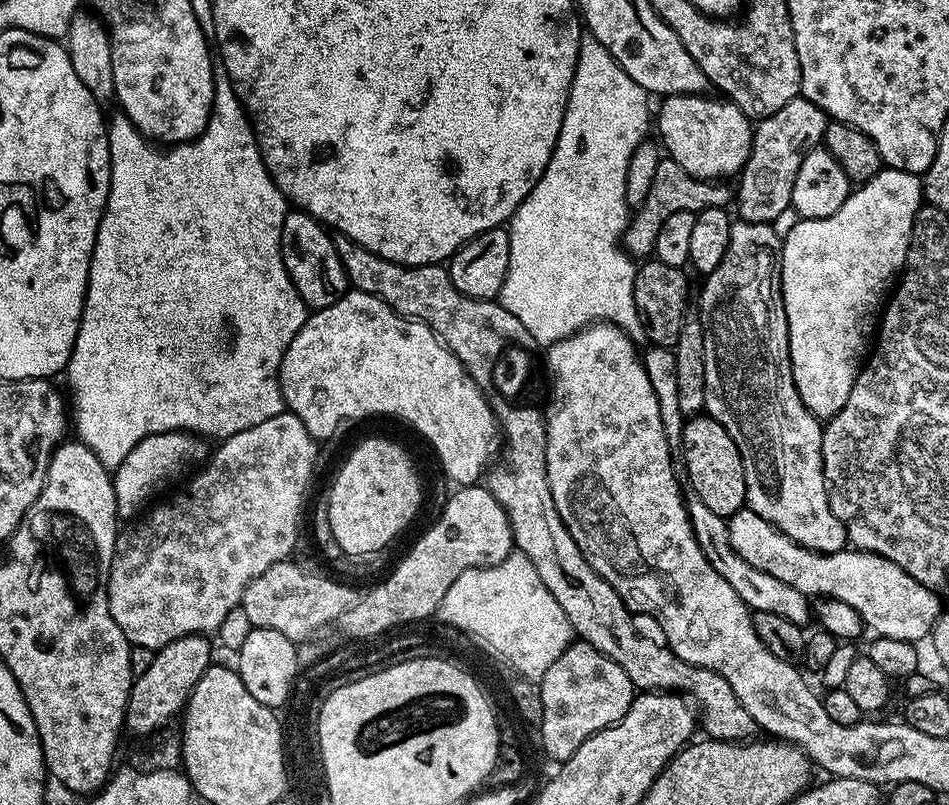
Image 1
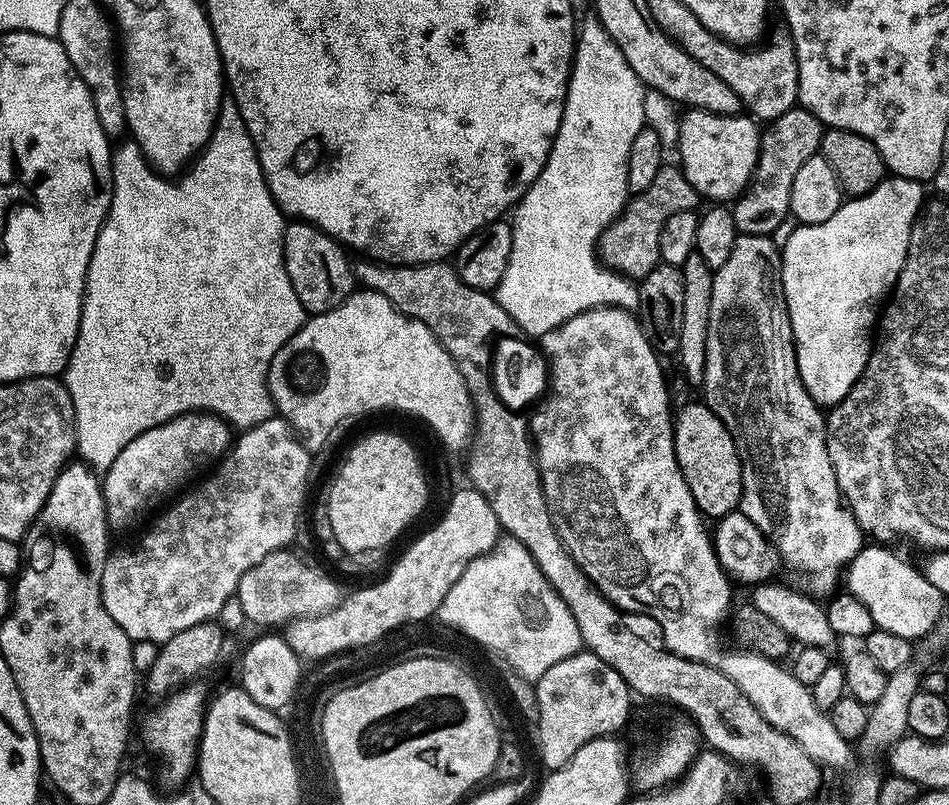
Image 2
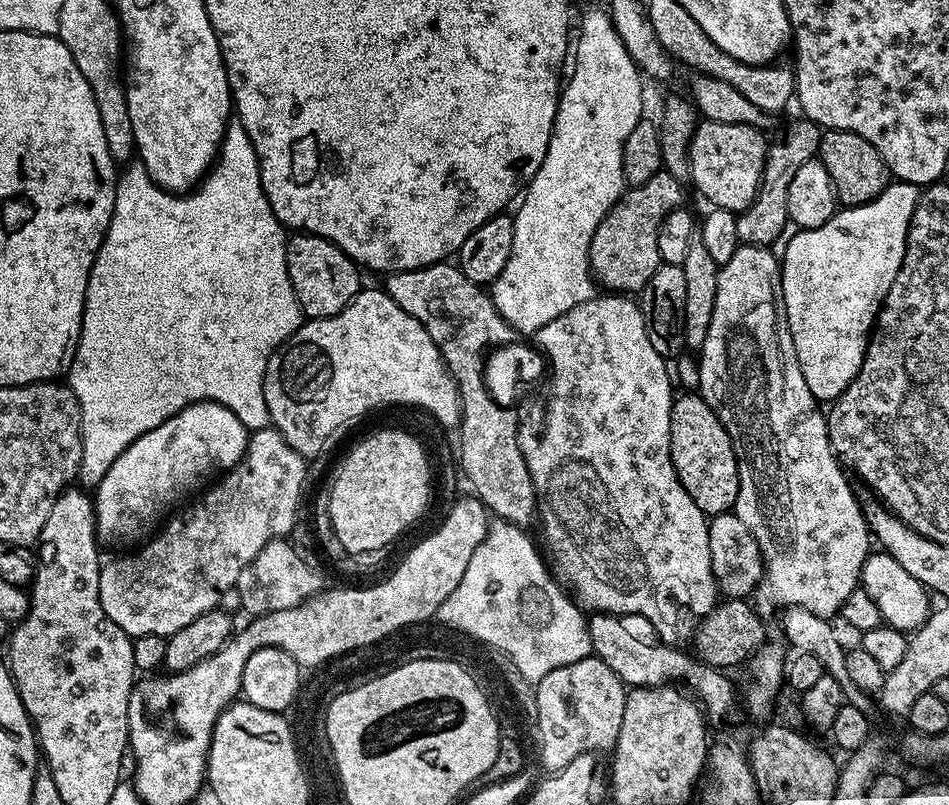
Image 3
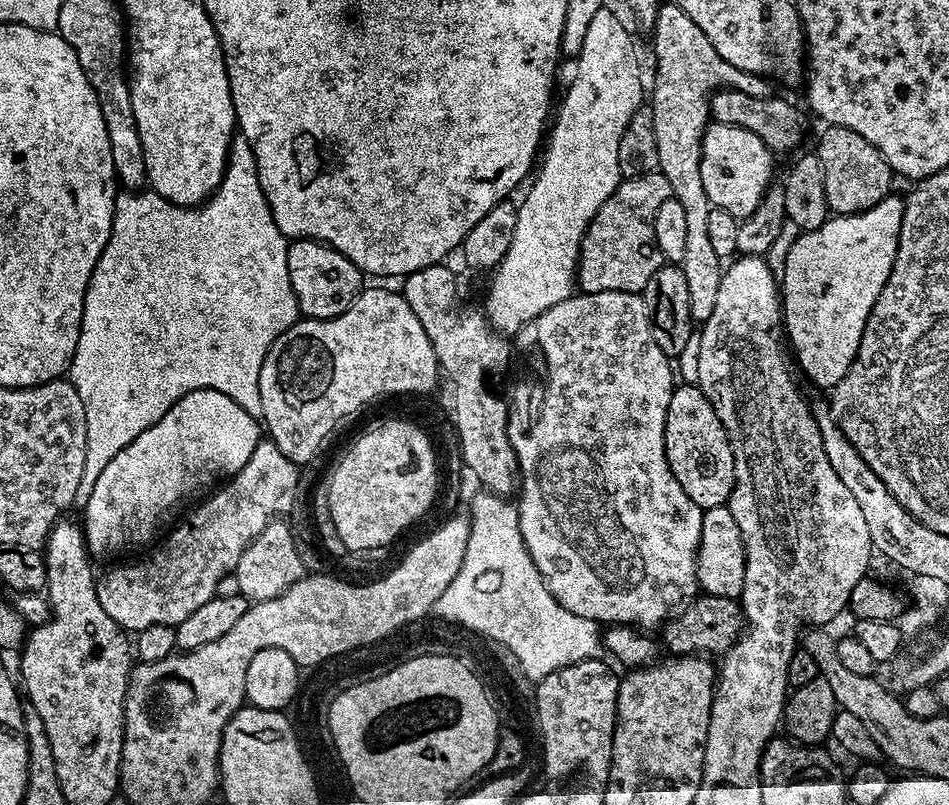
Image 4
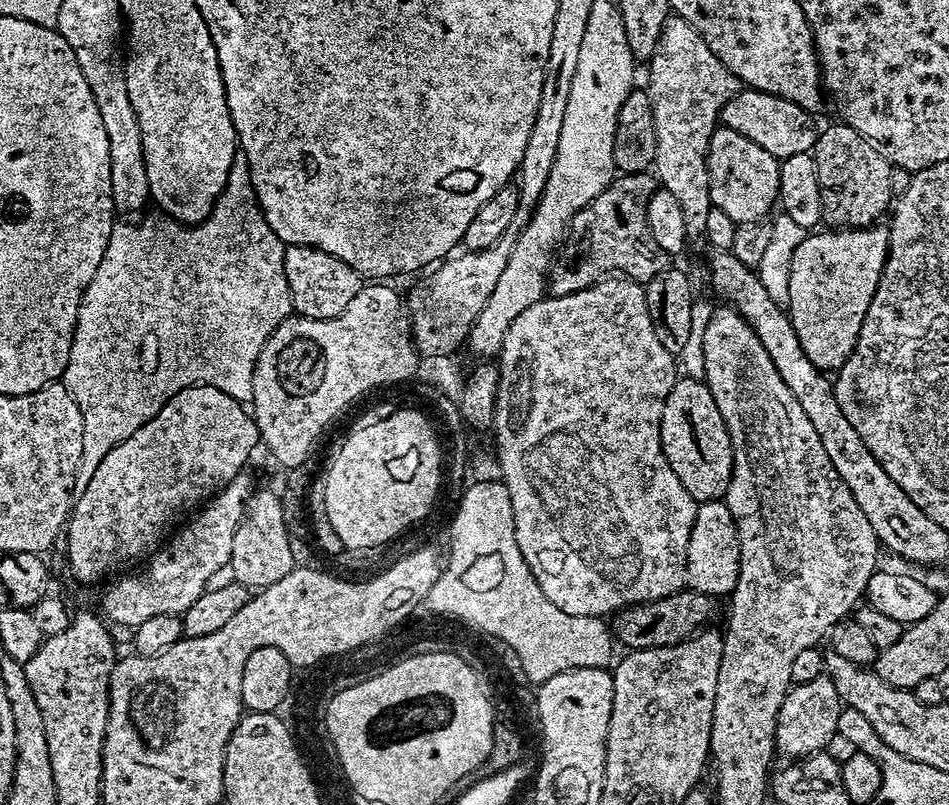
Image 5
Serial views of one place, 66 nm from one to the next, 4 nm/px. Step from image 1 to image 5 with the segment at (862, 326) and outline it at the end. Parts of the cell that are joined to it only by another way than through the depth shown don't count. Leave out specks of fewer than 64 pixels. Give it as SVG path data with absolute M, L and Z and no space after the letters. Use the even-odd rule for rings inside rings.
M880 227L817 231L815 234L808 234L794 251L789 276L788 312L806 358L818 369L838 370L846 363L856 344L862 318L870 306L870 298L873 297L888 257L888 228Z

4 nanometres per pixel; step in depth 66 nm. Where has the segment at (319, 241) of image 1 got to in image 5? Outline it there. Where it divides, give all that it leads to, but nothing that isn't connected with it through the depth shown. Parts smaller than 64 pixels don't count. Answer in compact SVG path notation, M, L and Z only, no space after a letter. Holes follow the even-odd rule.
M287 245L284 250L284 269L293 309L311 320L329 320L340 316L342 310L346 310L350 302L354 302L362 287L360 273L346 266L346 262L334 258L334 254L326 254L310 246Z

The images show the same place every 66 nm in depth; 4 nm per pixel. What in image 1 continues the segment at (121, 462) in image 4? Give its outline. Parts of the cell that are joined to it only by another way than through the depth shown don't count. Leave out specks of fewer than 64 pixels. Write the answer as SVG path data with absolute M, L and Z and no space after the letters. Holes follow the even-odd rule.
M163 432L142 438L142 442L138 442L138 446L134 446L134 450L126 454L126 458L122 458L122 466L112 472L117 513L121 517L135 517L139 508L149 507L148 499L151 496L159 497L167 493L175 480L183 481L189 473L199 469L210 452L210 448L204 444L207 443L195 432Z

